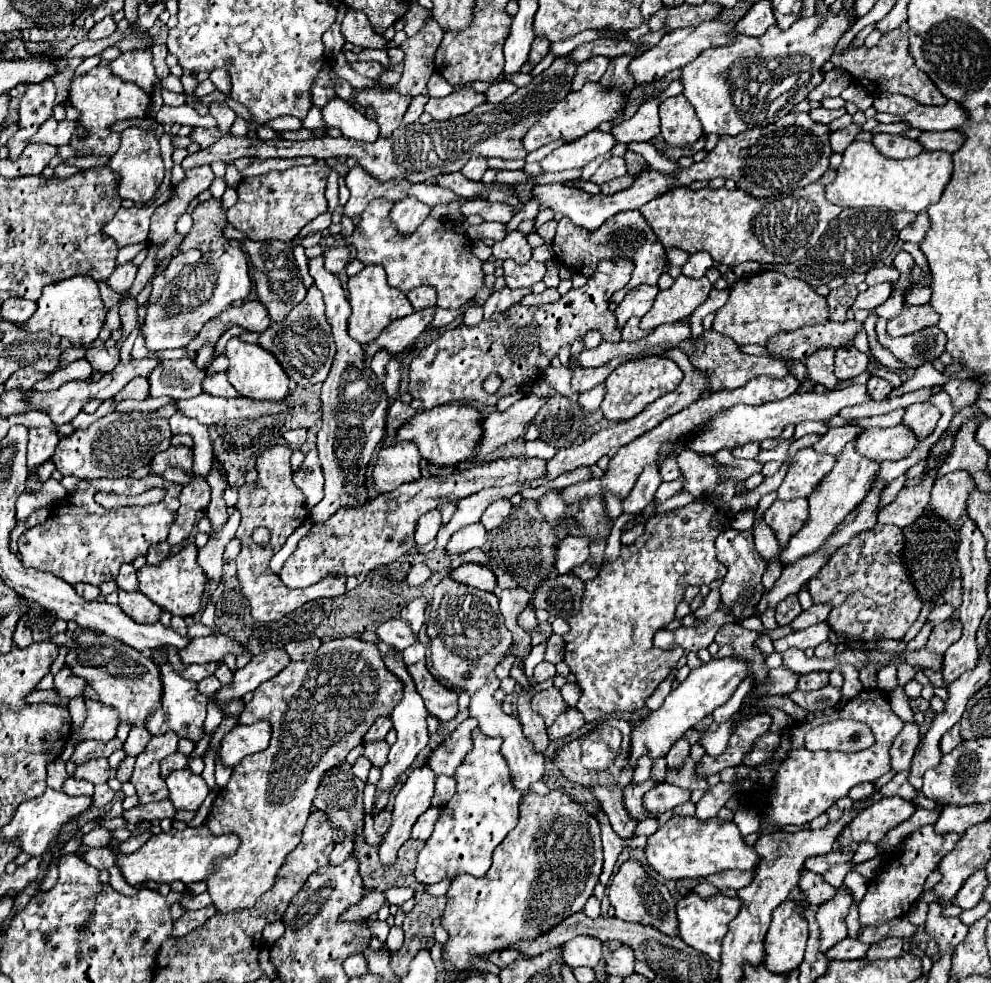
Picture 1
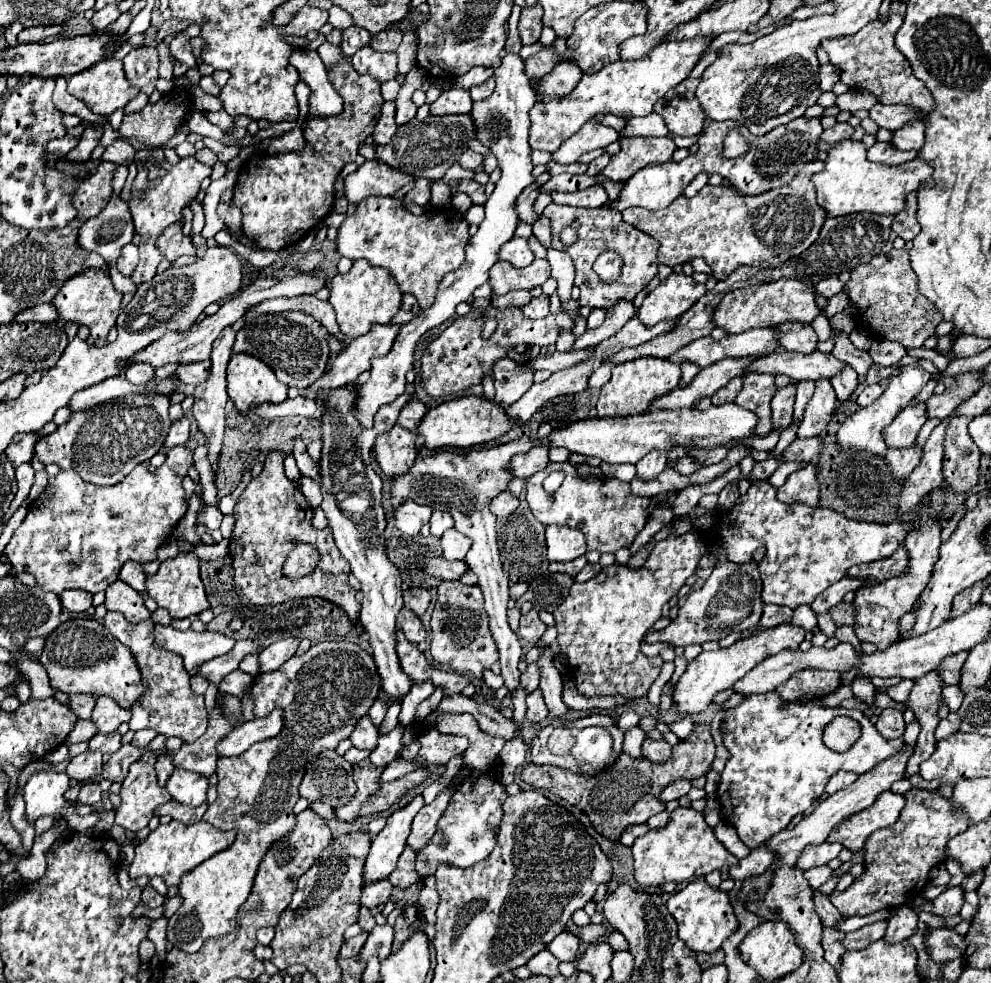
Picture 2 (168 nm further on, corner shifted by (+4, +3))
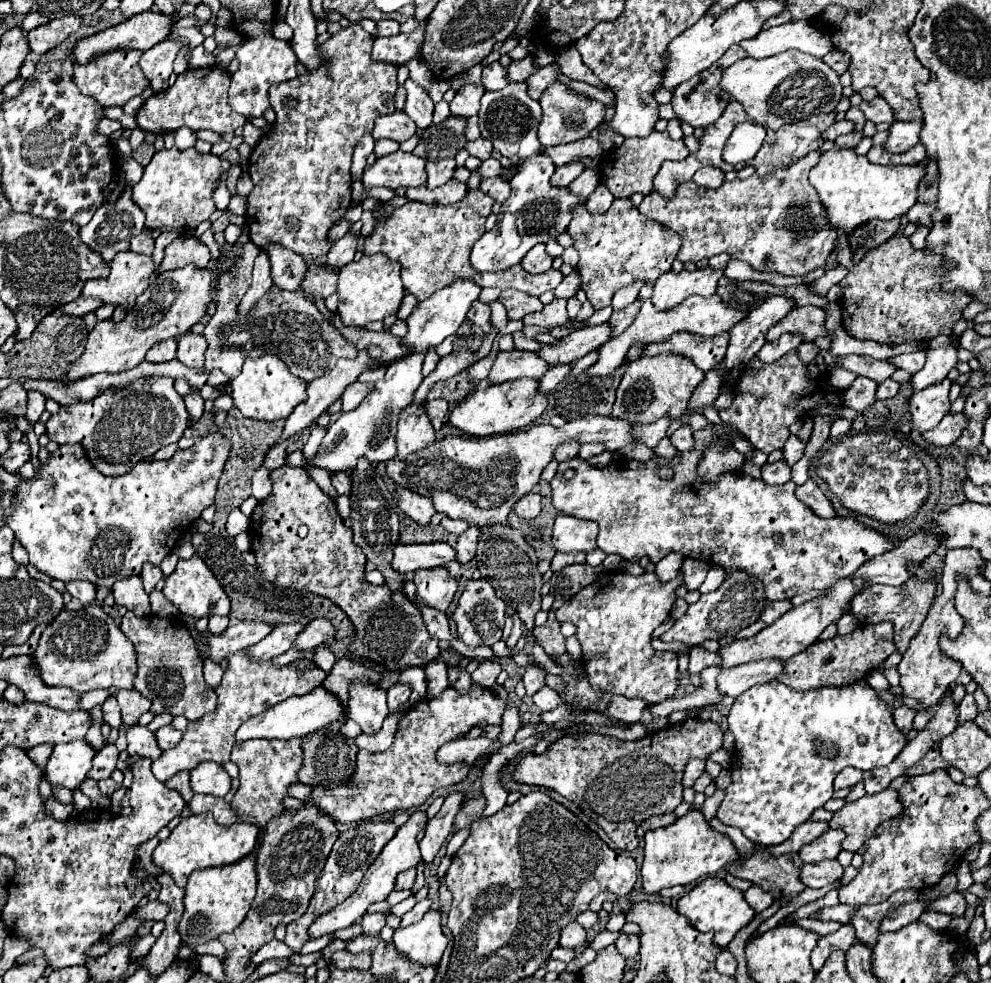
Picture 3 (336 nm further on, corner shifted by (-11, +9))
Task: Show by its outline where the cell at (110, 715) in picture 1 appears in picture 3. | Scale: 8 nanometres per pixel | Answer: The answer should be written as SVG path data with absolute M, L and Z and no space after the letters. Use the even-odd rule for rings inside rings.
M121 689L121 691L117 691L115 697L119 701L121 717L123 717L125 725L135 725L139 721L139 717L151 709L151 701L147 701L147 697L143 697L135 689L129 689L129 691Z

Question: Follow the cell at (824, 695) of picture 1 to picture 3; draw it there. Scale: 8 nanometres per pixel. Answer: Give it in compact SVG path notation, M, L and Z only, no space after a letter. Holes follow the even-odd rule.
M899 707L899 709L895 709L893 717L895 717L895 725L897 725L897 729L899 729L901 733L909 733L909 731L911 731L915 713L913 713L909 707Z

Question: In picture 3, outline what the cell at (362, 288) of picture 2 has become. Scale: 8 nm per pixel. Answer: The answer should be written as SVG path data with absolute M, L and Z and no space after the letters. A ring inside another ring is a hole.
M363 255L359 261L351 261L343 269L339 269L337 311L341 315L343 325L361 327L369 321L383 321L387 315L395 315L405 295L399 273L401 273L401 265L385 255Z

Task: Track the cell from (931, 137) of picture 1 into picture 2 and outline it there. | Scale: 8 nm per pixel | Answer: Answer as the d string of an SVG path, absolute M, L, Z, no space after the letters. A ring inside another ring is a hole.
M922 121L908 123L902 129L894 131L892 145L898 147L898 149L914 149L914 151L920 151L920 147L924 147L924 133L926 133L926 125Z

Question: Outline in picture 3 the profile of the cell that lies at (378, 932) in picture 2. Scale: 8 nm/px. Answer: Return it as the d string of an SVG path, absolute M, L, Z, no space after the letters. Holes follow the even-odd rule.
M423 899L423 901L419 901L409 913L405 913L403 915L403 921L401 921L401 927L405 927L405 925L409 925L409 923L417 923L429 909L431 909L431 905L433 905L433 901L431 899Z

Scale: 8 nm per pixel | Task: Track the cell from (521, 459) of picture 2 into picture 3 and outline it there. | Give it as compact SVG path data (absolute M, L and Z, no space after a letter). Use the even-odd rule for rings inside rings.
M565 441L563 445L557 447L557 451L555 451L553 457L557 461L567 461L567 459L573 459L577 455L579 455L579 443L577 441Z

